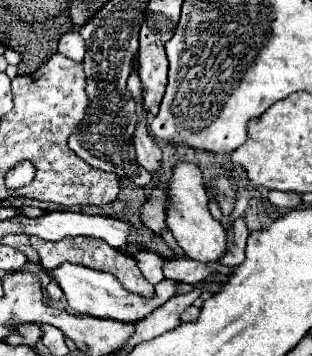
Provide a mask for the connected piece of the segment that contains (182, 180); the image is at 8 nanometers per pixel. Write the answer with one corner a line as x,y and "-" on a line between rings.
178,160
174,164
172,176
168,180
168,200
170,200
170,206
166,208
166,226
172,230
172,236
176,238
178,246
186,252
186,256
192,258
192,260
198,260
198,262
216,262
216,260
220,260
226,252
226,230
222,228
222,224
208,210
208,200
210,198
206,194
202,172
196,164
184,162
184,160

